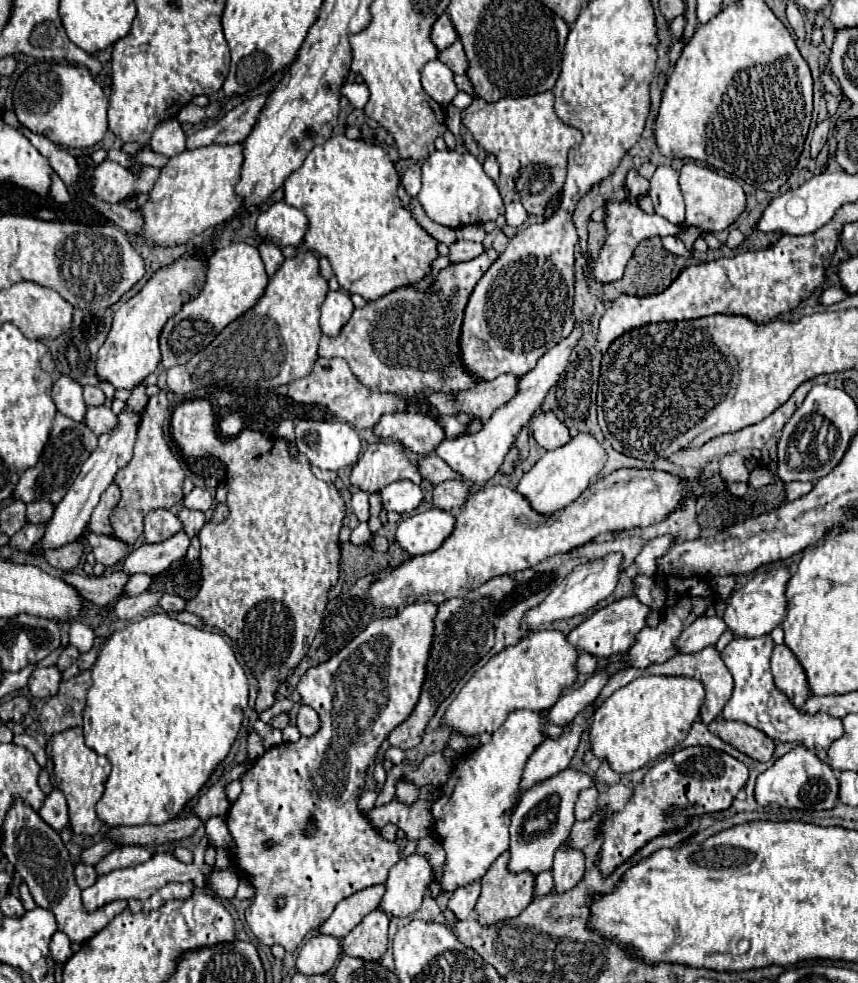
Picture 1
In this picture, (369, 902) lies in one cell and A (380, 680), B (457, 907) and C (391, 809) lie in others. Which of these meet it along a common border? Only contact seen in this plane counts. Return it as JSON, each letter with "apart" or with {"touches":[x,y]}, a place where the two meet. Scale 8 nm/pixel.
{"A":{"touches":[346,897]},"B":"apart","C":"apart"}

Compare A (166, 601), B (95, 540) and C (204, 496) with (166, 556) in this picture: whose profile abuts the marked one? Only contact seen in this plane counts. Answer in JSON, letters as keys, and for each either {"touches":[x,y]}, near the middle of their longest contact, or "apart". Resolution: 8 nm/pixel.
{"A":"apart","B":{"touches":[126,555]},"C":"apart"}

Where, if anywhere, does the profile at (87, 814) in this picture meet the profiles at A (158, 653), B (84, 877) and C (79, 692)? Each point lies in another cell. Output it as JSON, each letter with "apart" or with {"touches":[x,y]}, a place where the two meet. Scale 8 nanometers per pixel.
{"A":{"touches":[108,775]},"B":"apart","C":{"touches":[64,730]}}

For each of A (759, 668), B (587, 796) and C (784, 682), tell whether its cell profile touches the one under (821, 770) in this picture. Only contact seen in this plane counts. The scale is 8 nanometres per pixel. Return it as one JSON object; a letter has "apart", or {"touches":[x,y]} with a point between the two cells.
{"A":{"touches":[807,748]},"B":"apart","C":"apart"}

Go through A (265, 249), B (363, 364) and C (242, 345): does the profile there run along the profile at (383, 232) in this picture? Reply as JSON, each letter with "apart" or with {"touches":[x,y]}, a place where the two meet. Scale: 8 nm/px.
{"A":"apart","B":{"touches":[391,292]},"C":{"touches":[312,250]}}

